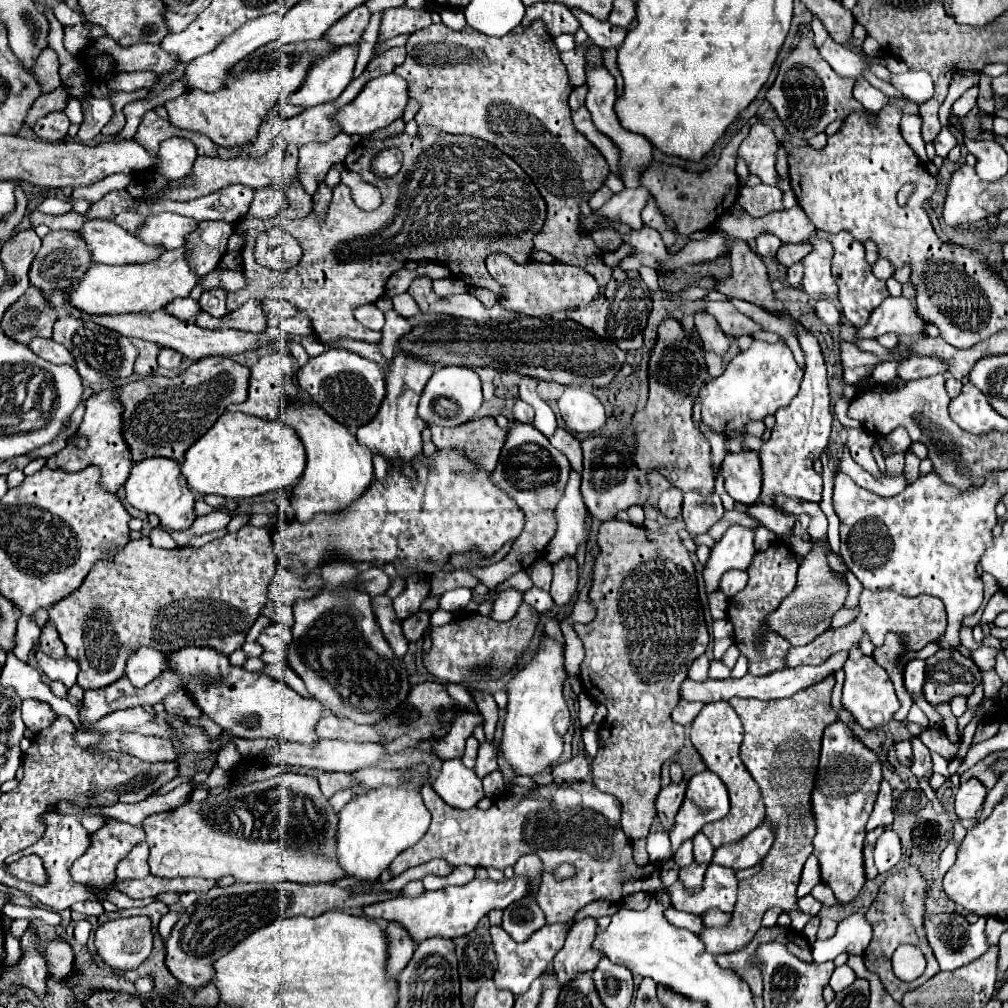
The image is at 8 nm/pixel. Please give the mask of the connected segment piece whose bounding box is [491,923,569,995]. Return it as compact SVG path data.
M557 923L557 925L545 925L543 929L535 931L527 941L515 943L501 927L491 927L491 941L495 955L497 955L497 971L493 975L493 981L499 989L509 989L515 995L525 993L529 985L547 969L547 965L553 961L555 953L563 947L567 937L569 923Z

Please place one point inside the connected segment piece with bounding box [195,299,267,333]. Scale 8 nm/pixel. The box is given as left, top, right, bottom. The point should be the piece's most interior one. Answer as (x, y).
(249, 317)

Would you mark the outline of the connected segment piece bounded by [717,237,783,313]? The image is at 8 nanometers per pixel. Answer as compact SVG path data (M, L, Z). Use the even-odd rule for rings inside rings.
M733 237L731 243L733 245L729 257L731 257L733 275L731 279L717 283L717 289L725 295L755 303L771 313L783 313L783 307L775 301L775 295L771 291L767 269L761 257L755 251L751 251L747 241L739 237Z

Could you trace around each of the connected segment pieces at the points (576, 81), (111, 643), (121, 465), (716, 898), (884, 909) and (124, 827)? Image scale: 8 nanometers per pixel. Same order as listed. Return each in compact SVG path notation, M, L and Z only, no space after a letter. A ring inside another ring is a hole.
M579 45L571 51L563 51L561 53L561 59L567 67L567 73L569 73L569 81L573 87L581 87L585 83L585 65L583 65L583 47L585 45Z
M245 525L237 533L227 533L199 549L175 547L157 549L149 537L131 541L127 549L115 555L115 561L97 561L83 585L63 601L49 609L49 621L61 635L67 655L79 661L77 685L87 689L101 689L125 675L127 655L139 647L155 647L161 653L171 653L185 647L207 647L223 655L231 655L245 643L249 629L269 603L269 583L275 575L275 557L271 553L271 537L265 527Z
M109 387L99 393L93 393L85 401L85 417L79 425L79 433L89 439L87 449L75 449L73 445L67 445L67 449L59 451L57 455L49 457L47 467L51 469L63 469L63 471L81 471L89 465L101 467L101 483L107 491L117 493L117 489L127 481L129 471L133 467L131 461L131 449L123 437L123 405L119 405L119 387Z
M711 863L705 873L703 891L689 895L681 883L675 883L669 887L671 903L677 911L703 915L709 909L721 909L725 913L731 913L735 907L735 895L737 895L737 871L721 867Z
M907 867L907 869L903 869L901 873L891 875L891 877L885 881L885 885L883 885L881 891L879 891L877 901L875 901L875 903L869 907L869 911L867 911L867 921L873 925L873 939L871 939L871 943L869 943L869 947L867 947L865 955L863 955L863 959L865 959L865 967L867 967L871 973L879 975L879 979L881 979L881 983L885 985L887 993L889 993L895 1001L901 1001L901 997L903 997L905 991L911 991L911 989L923 985L925 981L929 981L929 979L939 971L939 965L937 965L937 961L935 961L935 957L933 957L933 953L931 953L931 947L929 947L929 943L927 943L927 939L925 939L925 933L923 933L923 913L913 913L913 915L909 915L907 909L905 909L905 903L899 899L901 895L899 895L897 891L893 891L893 889L925 889L925 879L923 879L921 873L917 871L917 867ZM905 943L919 947L919 949L923 951L925 959L927 959L927 969L925 969L925 973L923 973L919 979L911 981L911 983L901 981L901 979L895 977L895 973L891 971L891 955L893 955L893 951L895 951L897 945L905 945Z
M109 817L105 821L105 825L91 835L91 845L87 847L87 851L73 863L73 867L71 867L73 881L89 887L91 891L95 891L103 899L115 903L117 907L143 907L143 905L149 905L151 901L147 901L147 899L135 901L135 899L127 897L125 893L121 893L115 887L115 881L117 881L117 877L115 877L115 865L123 857L127 857L127 851L131 851L137 843L143 843L143 841L145 841L145 833L143 833L141 827L131 827L129 823L123 823L123 821L117 821L117 819Z

